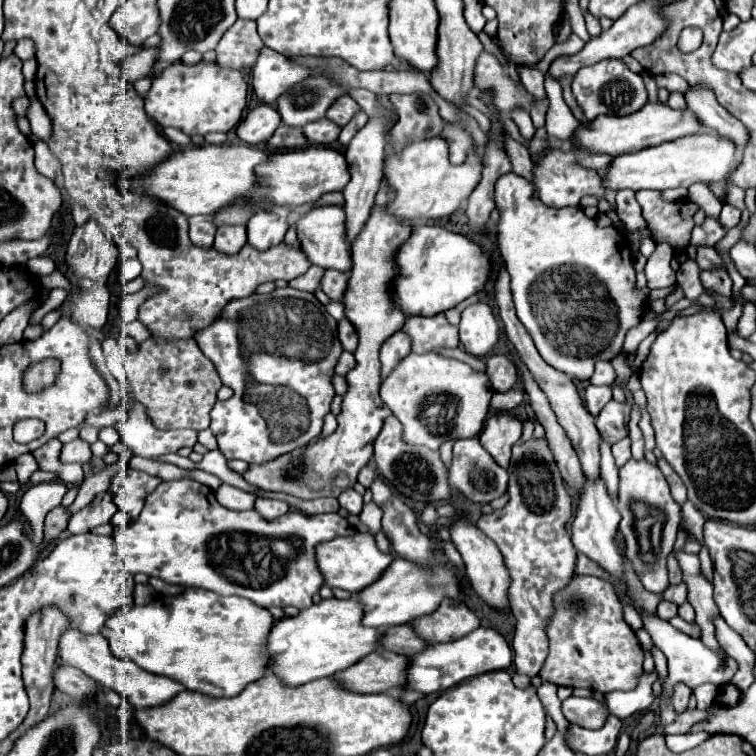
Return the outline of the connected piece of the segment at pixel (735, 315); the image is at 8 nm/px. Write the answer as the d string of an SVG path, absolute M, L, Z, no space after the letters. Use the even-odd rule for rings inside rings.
M734 304L732 309L724 312L724 317L722 309L719 309L717 307L715 307L715 309L721 314L722 320L725 324L728 333L736 331L738 320L742 314L742 308L738 307L738 304Z

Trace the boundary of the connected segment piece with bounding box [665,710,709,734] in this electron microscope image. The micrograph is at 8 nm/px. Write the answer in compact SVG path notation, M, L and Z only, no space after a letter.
M687 710L681 716L677 716L677 722L675 724L671 724L671 726L665 728L665 734L689 734L689 730L695 724L703 722L707 718L707 714L709 712L705 712L705 710L703 712L701 710Z

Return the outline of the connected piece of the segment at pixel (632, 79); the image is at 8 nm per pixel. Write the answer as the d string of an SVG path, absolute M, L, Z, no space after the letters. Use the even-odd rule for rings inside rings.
M601 60L593 66L581 68L573 76L573 94L581 108L585 110L587 120L595 120L599 114L609 116L627 116L637 110L641 110L647 104L647 90L643 84L643 78L639 74L633 74L623 60Z

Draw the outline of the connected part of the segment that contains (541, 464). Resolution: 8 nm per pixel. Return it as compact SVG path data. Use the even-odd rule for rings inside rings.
M531 438L527 442L519 440L513 446L513 456L509 464L509 502L501 508L495 510L487 516L481 516L477 526L497 544L499 552L503 554L503 562L509 570L509 604L511 612L517 618L517 628L515 628L515 638L513 638L513 664L517 666L517 674L527 674L527 676L537 676L547 654L549 654L549 642L545 636L545 624L549 616L553 614L553 592L565 588L569 580L573 578L575 570L575 548L571 544L571 538L565 530L565 524L571 520L571 510L573 510L573 498L569 496L565 488L565 480L559 474L559 468L555 464L555 458L549 450L549 444L545 438Z

